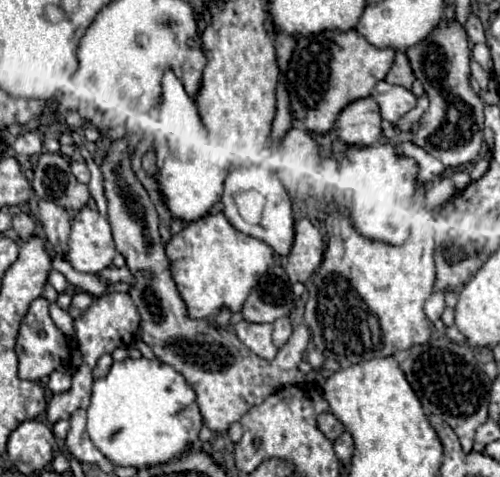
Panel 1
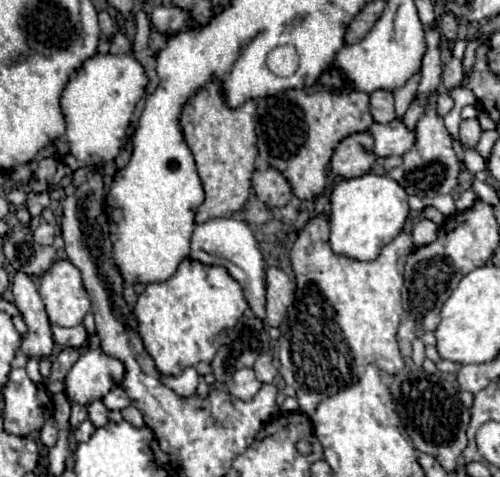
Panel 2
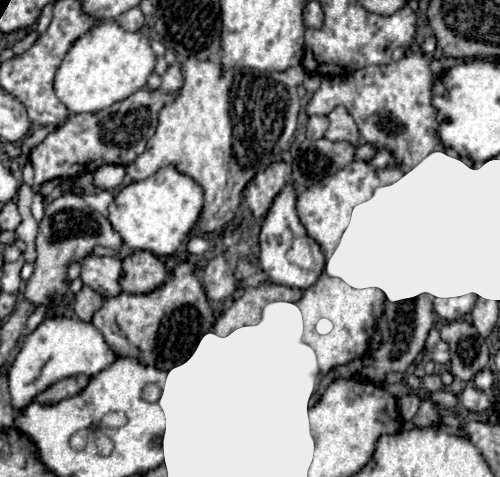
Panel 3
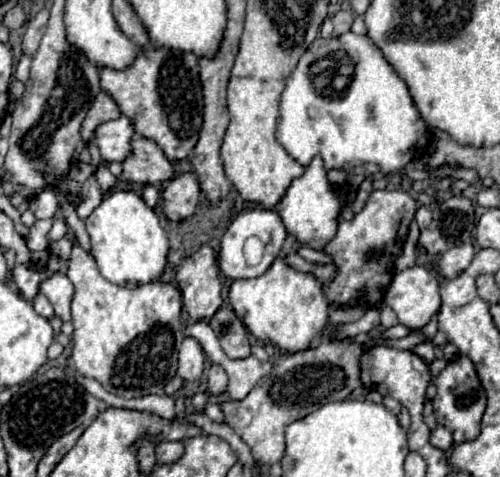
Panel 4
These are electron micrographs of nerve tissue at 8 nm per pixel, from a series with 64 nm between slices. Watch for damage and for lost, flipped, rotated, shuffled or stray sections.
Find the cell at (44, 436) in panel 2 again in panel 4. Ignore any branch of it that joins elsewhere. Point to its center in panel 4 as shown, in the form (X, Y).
(440, 438)

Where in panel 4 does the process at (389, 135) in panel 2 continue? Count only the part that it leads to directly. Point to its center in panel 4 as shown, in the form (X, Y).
(113, 137)

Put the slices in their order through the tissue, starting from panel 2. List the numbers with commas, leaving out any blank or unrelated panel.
2, 3, 1, 4

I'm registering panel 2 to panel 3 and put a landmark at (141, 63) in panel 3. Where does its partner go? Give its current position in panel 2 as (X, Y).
(447, 344)

